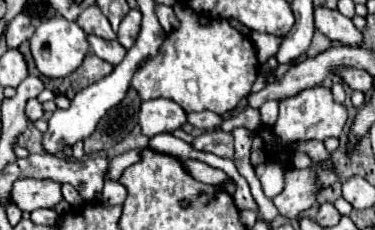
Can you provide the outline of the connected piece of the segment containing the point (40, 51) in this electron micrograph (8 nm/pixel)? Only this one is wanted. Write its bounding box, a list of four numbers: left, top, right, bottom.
[30,16,90,78]

